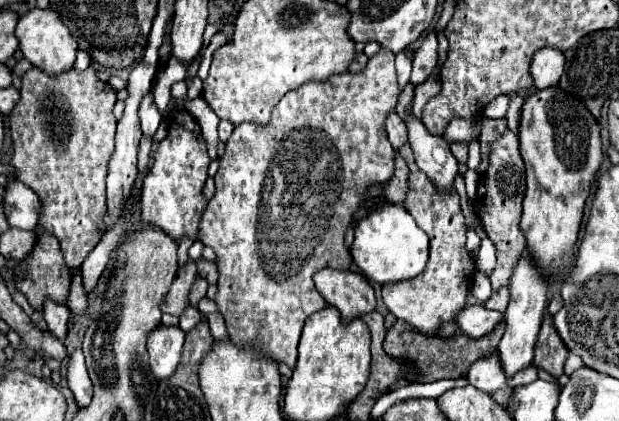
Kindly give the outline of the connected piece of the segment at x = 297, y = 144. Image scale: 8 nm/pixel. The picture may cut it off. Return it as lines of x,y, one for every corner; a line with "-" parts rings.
380,49
360,73
332,75
328,81
310,81
286,93
274,107
268,125
240,123
234,127
214,177
216,195
202,215
200,239
216,251
216,265
220,271
216,303
226,321
230,339
238,347
266,353
274,361
286,363
290,369
296,365
296,347
304,321
328,305
314,287
316,271
326,267
350,269
352,255
344,245
348,223
368,199
368,189
388,183
394,175
396,151
386,139
384,121
386,115
396,109
398,97
400,87
396,81
394,53

